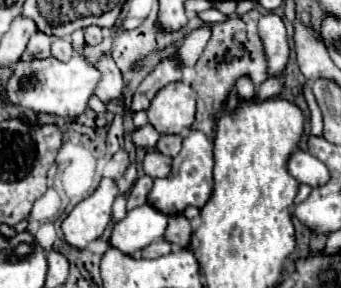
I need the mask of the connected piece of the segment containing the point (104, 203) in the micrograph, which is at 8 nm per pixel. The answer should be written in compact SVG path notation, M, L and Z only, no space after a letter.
M102 178L92 196L82 200L62 222L64 238L70 246L84 250L90 242L102 236L110 224L112 204L118 198L118 184L110 178Z

